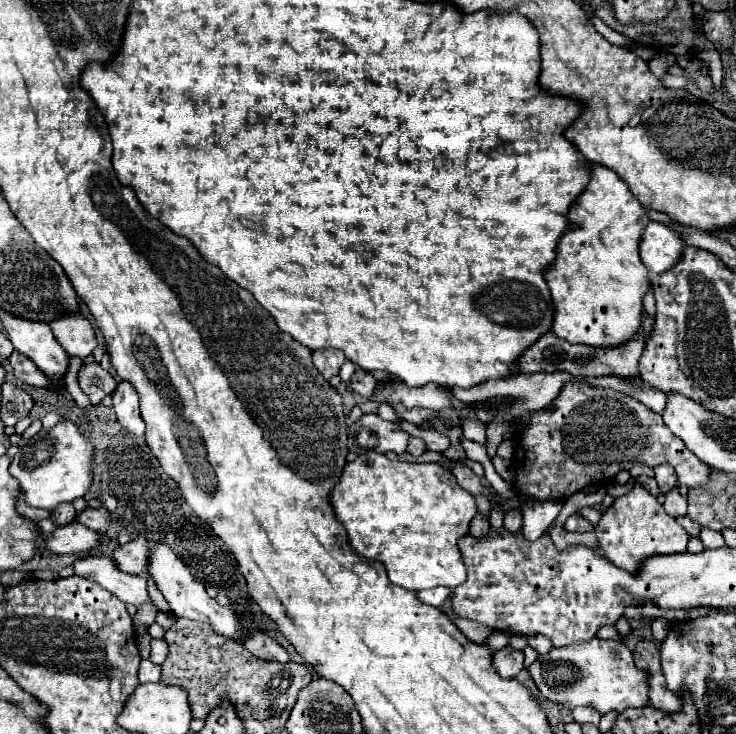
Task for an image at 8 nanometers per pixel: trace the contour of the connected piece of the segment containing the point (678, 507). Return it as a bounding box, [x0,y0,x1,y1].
[664,489,686,517]

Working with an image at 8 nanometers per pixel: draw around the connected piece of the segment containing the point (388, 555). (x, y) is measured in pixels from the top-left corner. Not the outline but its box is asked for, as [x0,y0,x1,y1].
[330,453,476,591]

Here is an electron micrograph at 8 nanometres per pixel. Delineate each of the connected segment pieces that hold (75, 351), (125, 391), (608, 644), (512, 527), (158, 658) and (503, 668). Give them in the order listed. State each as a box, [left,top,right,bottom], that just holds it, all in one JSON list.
[[50,317,98,359],[112,381,144,435],[528,637,648,715],[504,511,522,533],[150,639,168,665],[492,647,524,679]]

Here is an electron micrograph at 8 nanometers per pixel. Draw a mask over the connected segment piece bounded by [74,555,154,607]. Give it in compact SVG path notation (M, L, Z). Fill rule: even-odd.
M104 555L82 557L74 563L74 571L76 575L84 579L96 581L100 587L108 589L112 595L116 595L124 603L132 603L136 607L144 603L154 605L146 589L146 577L120 571L114 559L110 557L104 557Z

